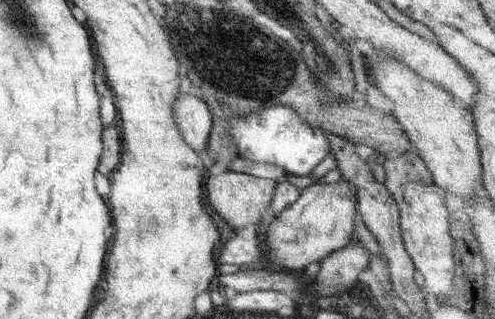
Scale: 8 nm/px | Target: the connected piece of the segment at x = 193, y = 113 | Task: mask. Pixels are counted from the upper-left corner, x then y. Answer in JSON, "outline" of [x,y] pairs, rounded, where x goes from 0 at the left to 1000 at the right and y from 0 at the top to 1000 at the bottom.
{"outline":[[[362,285],[347,326],[347,361],[374,445],[414,498],[430,367],[420,326],[394,292]]]}

